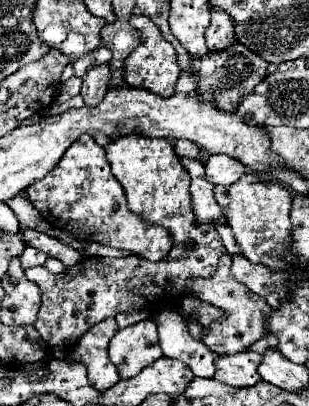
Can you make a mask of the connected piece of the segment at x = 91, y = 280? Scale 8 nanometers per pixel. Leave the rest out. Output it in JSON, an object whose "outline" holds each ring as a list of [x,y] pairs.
{"outline":[[[121,136],[111,142],[111,146],[107,146],[107,160],[111,164],[113,176],[125,188],[129,210],[135,212],[145,224],[161,226],[171,232],[173,246],[165,260],[159,262],[143,260],[141,256],[131,254],[121,258],[89,256],[83,258],[77,266],[65,268],[61,274],[51,274],[43,266],[25,270],[25,276],[41,288],[41,308],[33,326],[49,346],[59,346],[61,340],[73,344],[93,324],[105,318],[113,318],[115,314],[129,310],[157,312],[157,304],[165,304],[163,308],[179,312],[189,328],[189,334],[195,340],[201,340],[205,326],[199,324],[197,316],[185,314],[181,310],[181,300],[195,298],[187,288],[189,280],[213,276],[221,256],[227,250],[221,244],[215,226],[201,224],[193,216],[189,174],[181,166],[179,156],[173,150],[173,142],[161,138],[149,140],[143,136]]]}

